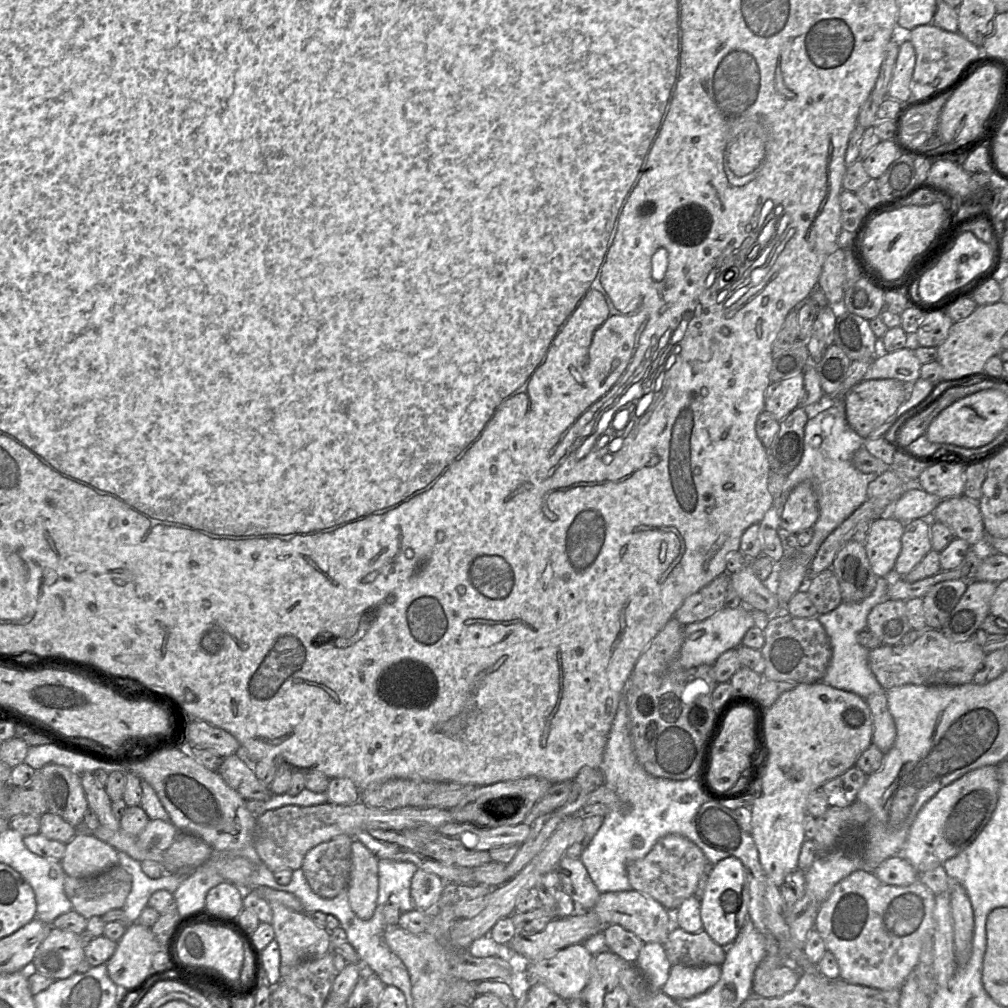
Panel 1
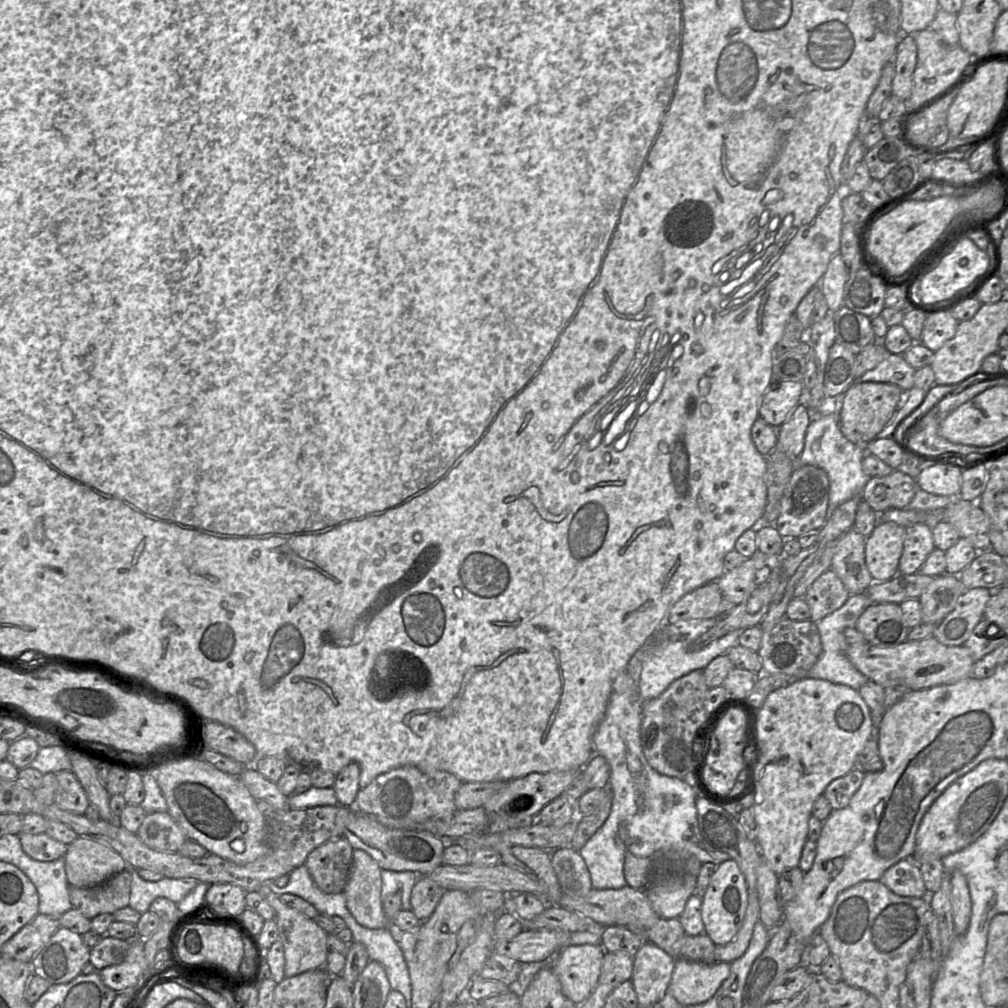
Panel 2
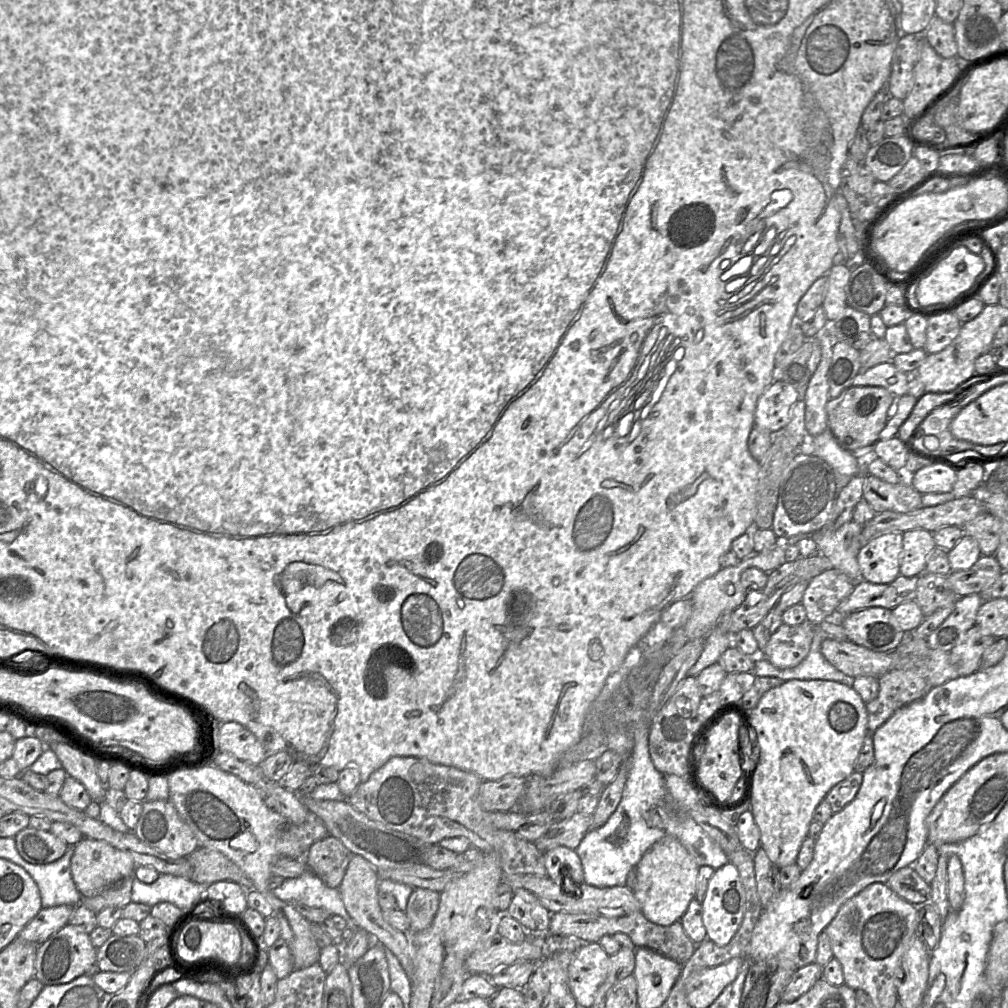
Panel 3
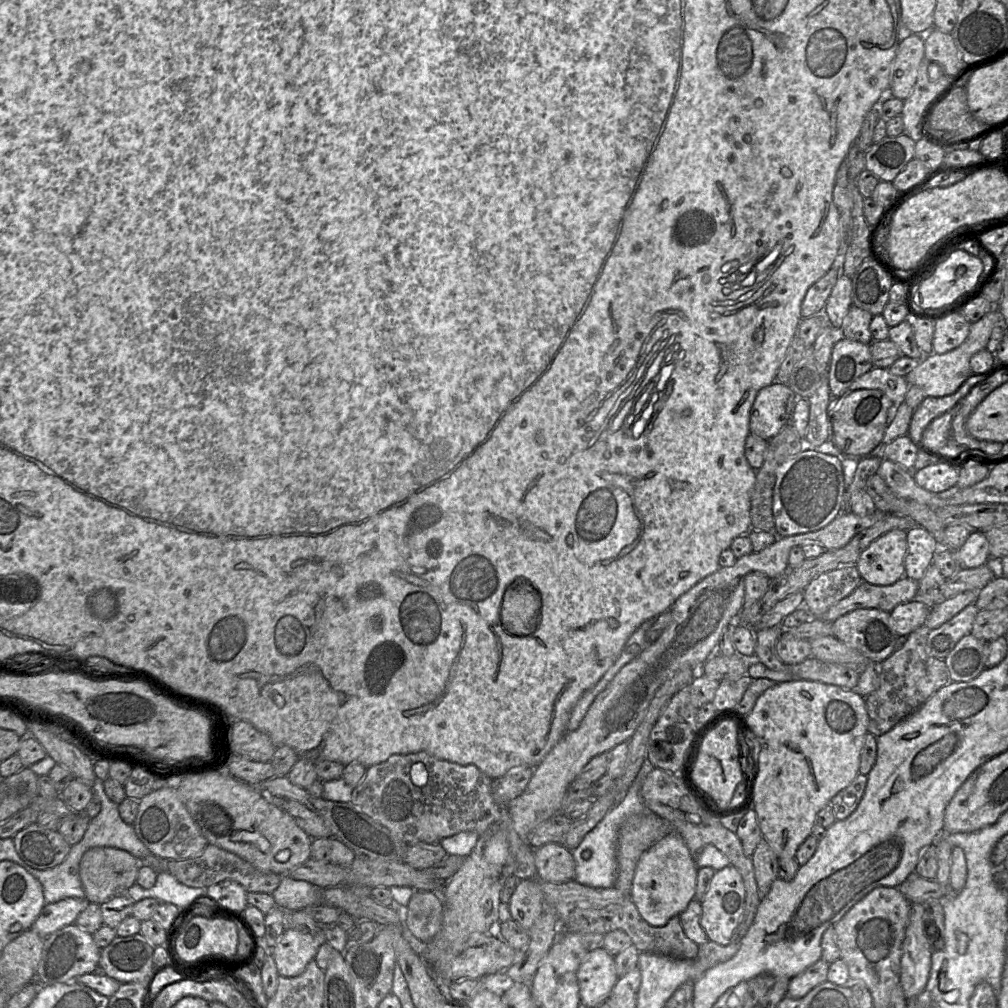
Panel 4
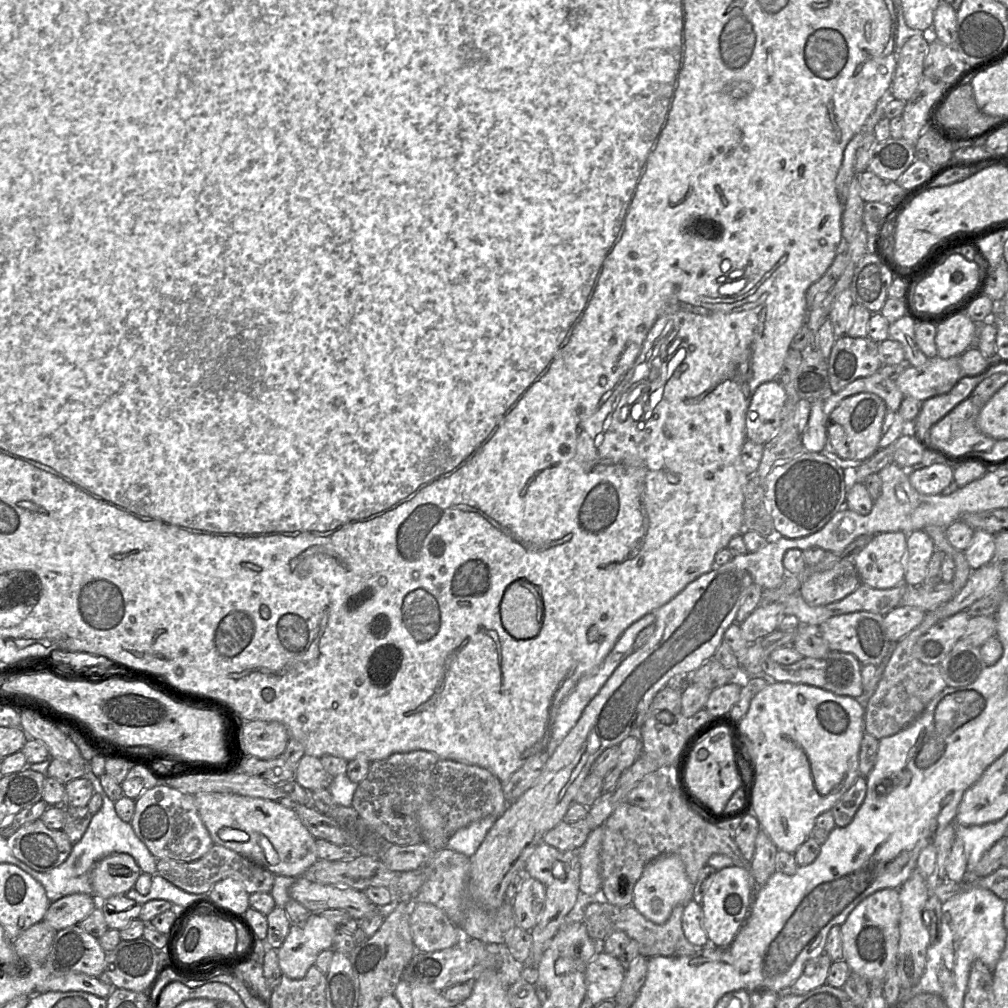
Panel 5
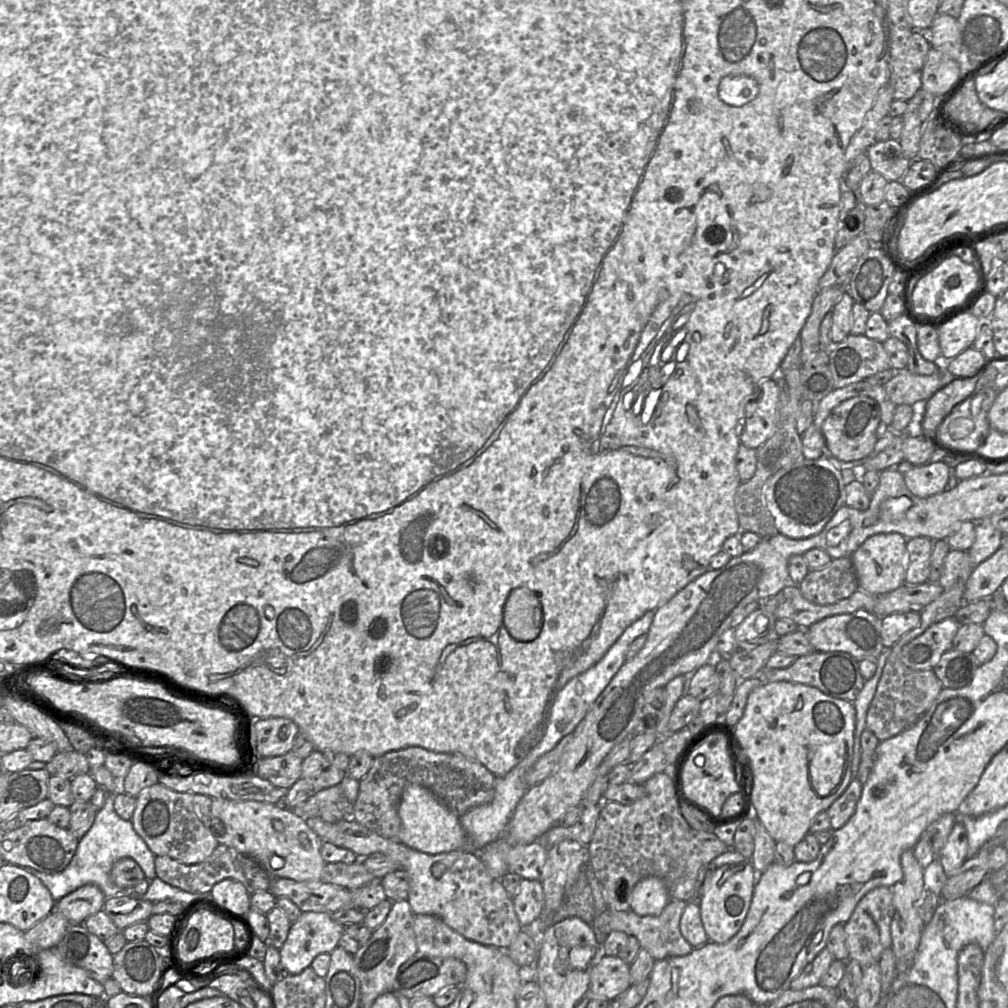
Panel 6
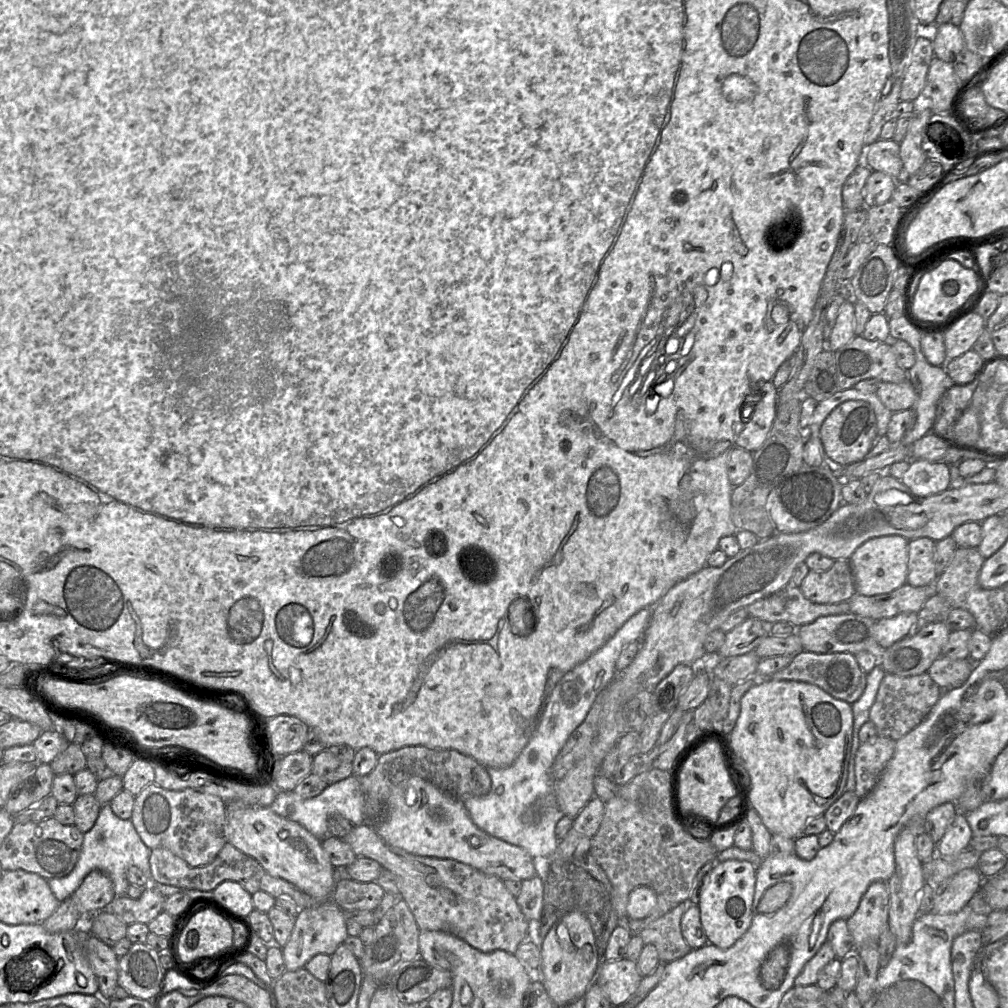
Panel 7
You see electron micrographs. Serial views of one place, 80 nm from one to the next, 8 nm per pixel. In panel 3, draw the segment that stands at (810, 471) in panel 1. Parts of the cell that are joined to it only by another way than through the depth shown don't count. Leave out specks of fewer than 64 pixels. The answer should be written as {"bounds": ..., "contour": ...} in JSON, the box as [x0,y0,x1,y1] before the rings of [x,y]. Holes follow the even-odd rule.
{"bounds":[799,428,864,493],"contour":[[[828,428],[814,437],[807,434],[799,453],[820,457],[833,468],[838,493],[853,476],[864,473],[864,458],[843,449]]]}

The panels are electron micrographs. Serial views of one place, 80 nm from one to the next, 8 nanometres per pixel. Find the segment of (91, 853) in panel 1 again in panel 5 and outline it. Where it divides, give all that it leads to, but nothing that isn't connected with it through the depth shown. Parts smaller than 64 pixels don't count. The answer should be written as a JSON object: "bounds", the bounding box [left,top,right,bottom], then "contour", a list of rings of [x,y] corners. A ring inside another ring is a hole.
{"bounds":[91,853,141,901],"contour":[[[113,853],[97,862],[91,872],[93,894],[98,901],[115,895],[126,895],[141,873],[131,855]]]}

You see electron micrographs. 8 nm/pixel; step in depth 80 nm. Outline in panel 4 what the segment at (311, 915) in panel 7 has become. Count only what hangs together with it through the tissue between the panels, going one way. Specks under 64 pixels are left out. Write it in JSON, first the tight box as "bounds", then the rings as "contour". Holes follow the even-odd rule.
{"bounds":[268,927,325,977],"contour":[[[292,927],[287,928],[278,943],[268,950],[275,960],[279,975],[295,977],[304,972],[325,942],[325,933],[324,936],[312,936]]]}

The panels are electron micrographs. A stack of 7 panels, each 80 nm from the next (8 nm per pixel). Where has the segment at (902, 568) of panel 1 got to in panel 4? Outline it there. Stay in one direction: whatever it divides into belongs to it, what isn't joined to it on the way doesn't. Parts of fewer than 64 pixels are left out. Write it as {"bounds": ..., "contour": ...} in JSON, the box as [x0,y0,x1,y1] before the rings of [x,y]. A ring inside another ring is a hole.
{"bounds":[904,526,939,581],"contour":[[[914,526],[907,530],[907,552],[904,558],[904,576],[920,581],[932,564],[939,549],[934,537],[924,528]]]}

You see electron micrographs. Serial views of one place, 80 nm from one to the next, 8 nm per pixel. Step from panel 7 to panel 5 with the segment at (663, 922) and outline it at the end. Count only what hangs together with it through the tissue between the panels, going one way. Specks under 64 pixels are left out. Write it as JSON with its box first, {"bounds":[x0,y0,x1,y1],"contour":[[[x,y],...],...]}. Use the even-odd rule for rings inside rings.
{"bounds":[583,899,698,958],"contour":[[[600,899],[588,905],[583,923],[589,936],[597,942],[603,942],[614,931],[625,932],[631,940],[637,942],[639,954],[646,958],[691,956],[698,949],[685,938],[682,930],[684,906],[675,906],[664,924],[654,924],[639,913],[632,904],[620,907]]]}

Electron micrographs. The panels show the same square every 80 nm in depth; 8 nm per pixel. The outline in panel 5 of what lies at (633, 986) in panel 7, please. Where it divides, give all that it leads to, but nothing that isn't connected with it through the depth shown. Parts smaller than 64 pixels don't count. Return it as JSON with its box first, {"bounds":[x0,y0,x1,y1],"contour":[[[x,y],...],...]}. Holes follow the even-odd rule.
{"bounds":[586,950,626,1006],"contour":[[[600,950],[589,963],[586,970],[586,997],[594,1006],[605,1000],[614,1000],[621,989],[626,969],[622,966],[618,957],[612,956]]]}

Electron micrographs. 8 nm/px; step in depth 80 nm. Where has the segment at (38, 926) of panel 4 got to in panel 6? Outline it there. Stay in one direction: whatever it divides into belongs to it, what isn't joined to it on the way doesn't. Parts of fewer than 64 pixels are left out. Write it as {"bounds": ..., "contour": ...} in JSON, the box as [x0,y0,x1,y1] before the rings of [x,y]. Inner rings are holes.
{"bounds":[54,884,105,924],"contour":[[[86,884],[57,901],[54,911],[63,914],[71,924],[83,924],[89,916],[103,909],[105,900],[98,886]]]}

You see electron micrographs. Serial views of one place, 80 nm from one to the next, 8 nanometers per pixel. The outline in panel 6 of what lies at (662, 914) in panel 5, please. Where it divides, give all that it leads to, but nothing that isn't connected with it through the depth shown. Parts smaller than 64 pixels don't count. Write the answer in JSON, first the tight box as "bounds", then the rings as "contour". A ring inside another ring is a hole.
{"bounds":[630,877,670,916],"contour":[[[658,877],[640,880],[632,891],[630,910],[639,916],[658,916],[670,901],[665,883]]]}

